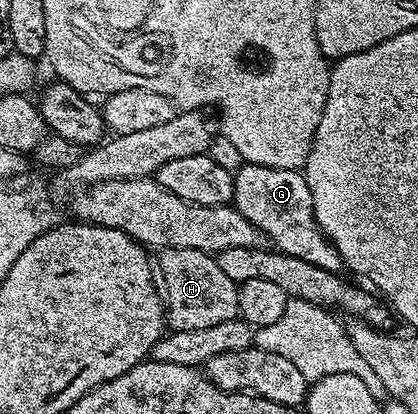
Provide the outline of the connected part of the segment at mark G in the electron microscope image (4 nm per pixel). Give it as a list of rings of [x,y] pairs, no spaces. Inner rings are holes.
[[[245,163],[234,175],[233,206],[259,233],[274,242],[275,249],[333,274],[343,269],[342,258],[318,227],[312,208],[312,192],[302,170],[265,168]]]

